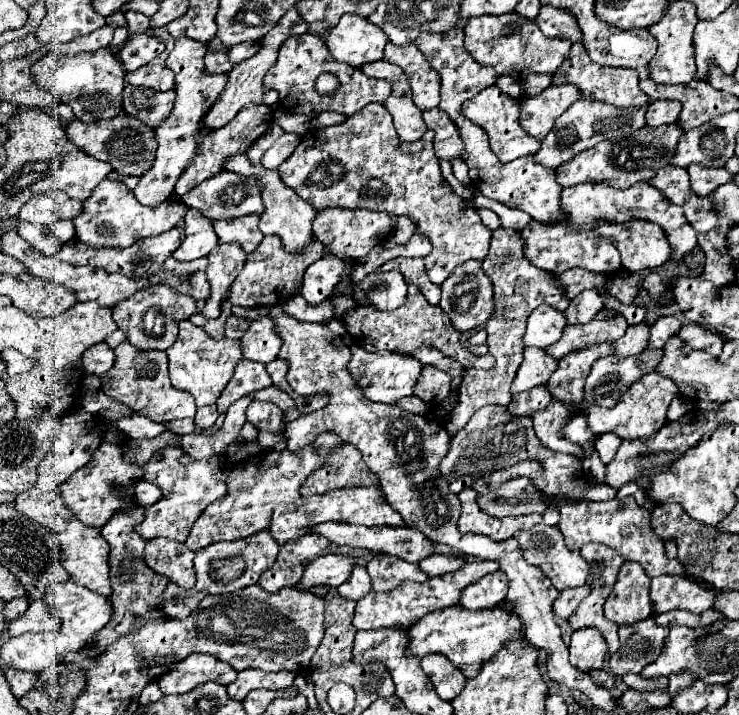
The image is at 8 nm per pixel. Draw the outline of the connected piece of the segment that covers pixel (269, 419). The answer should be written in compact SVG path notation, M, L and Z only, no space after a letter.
M252 401L250 407L246 409L246 419L258 431L270 431L270 433L286 425L284 411L280 411L280 407L276 407L274 403L264 403L264 401Z

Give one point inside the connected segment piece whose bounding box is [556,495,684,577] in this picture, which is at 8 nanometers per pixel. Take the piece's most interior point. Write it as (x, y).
(621, 524)

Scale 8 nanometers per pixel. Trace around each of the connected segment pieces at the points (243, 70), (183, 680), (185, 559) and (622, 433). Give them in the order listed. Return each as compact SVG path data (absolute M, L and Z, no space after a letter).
M296 7L288 9L288 11L284 13L284 19L280 19L280 23L276 23L276 27L272 27L272 31L268 31L268 35L264 35L264 39L262 39L262 49L253 57L240 61L240 63L230 71L226 89L222 91L220 99L216 101L216 105L212 107L212 111L208 111L208 115L206 115L206 119L204 119L206 127L208 127L208 129L220 129L220 127L226 125L246 103L266 103L266 107L276 105L276 101L278 101L276 91L264 91L262 79L264 79L264 75L268 73L268 69L274 67L276 55L278 55L280 45L284 43L284 39L288 39L288 37L292 37L292 35L306 33L306 31L308 31L308 23L304 23L304 19L300 19L300 15L296 15Z
M188 655L186 659L178 661L176 667L164 675L164 679L158 679L156 685L164 695L178 695L210 681L228 685L234 679L236 671L228 667L228 663L212 655Z
M152 539L146 543L146 551L144 551L146 565L154 573L168 577L180 587L192 587L196 581L192 559L194 553L184 543L170 539Z
M654 371L654 373L640 377L636 383L632 383L632 387L628 387L628 391L622 395L622 399L618 401L616 407L604 409L604 407L596 407L590 403L582 403L582 407L584 407L584 411L588 411L586 413L588 425L594 435L614 433L620 439L628 439L628 441L648 439L648 435L660 431L660 427L666 425L666 409L668 409L670 401L674 399L674 393L678 393L676 383L672 383L672 379Z

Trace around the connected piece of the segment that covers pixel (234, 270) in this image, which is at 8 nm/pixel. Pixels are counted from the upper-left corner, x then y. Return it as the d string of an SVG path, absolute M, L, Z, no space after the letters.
M224 243L218 245L214 251L208 253L208 283L210 285L210 298L202 310L208 319L215 319L221 314L221 302L224 293L242 271L246 261L246 253L238 243Z

